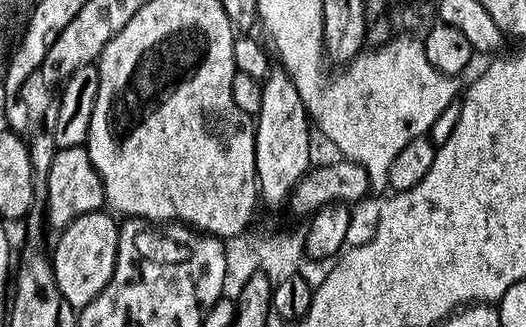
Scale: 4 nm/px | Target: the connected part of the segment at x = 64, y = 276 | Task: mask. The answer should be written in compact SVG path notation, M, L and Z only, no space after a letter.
M108 211L83 213L59 230L59 239L55 249L52 249L51 262L58 289L76 311L87 307L103 291L106 283L110 283L116 262L119 234L120 225L117 218Z

